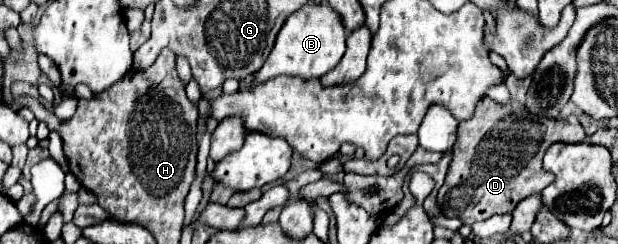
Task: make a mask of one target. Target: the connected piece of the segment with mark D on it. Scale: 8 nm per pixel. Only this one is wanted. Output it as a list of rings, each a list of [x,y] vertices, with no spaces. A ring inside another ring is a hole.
[[[484,97],[476,107],[474,117],[458,125],[450,169],[444,185],[438,189],[440,211],[446,217],[458,217],[468,225],[496,213],[512,213],[518,201],[538,195],[554,181],[554,177],[542,169],[544,151],[554,141],[580,143],[586,141],[586,133],[576,117],[532,117],[532,113],[524,109],[524,103],[516,99],[512,99],[508,105],[500,105]]]

